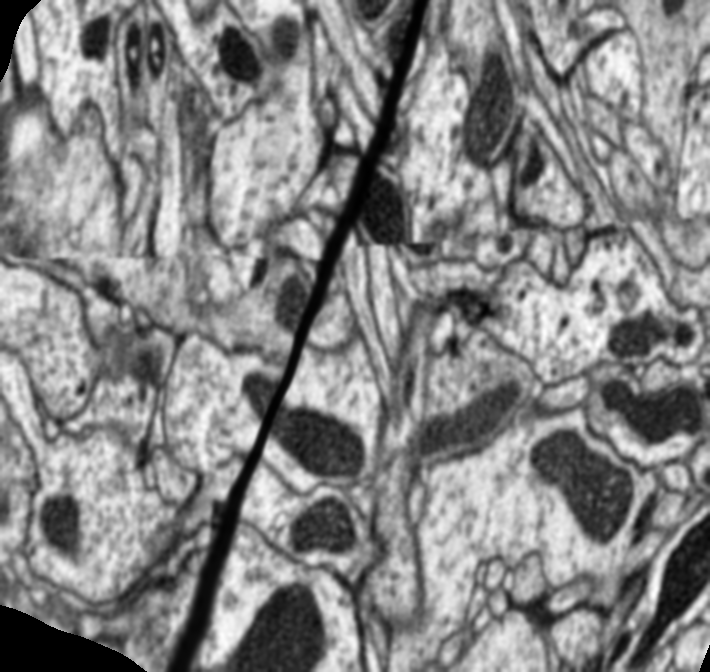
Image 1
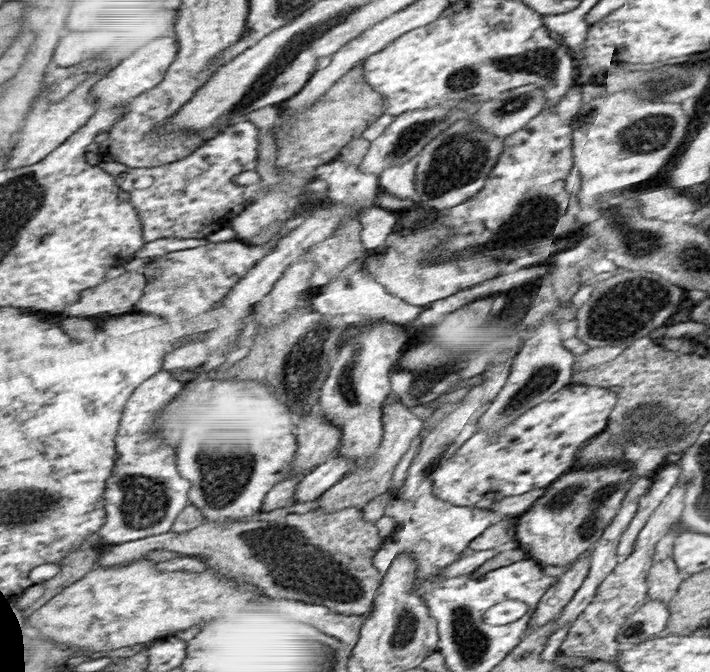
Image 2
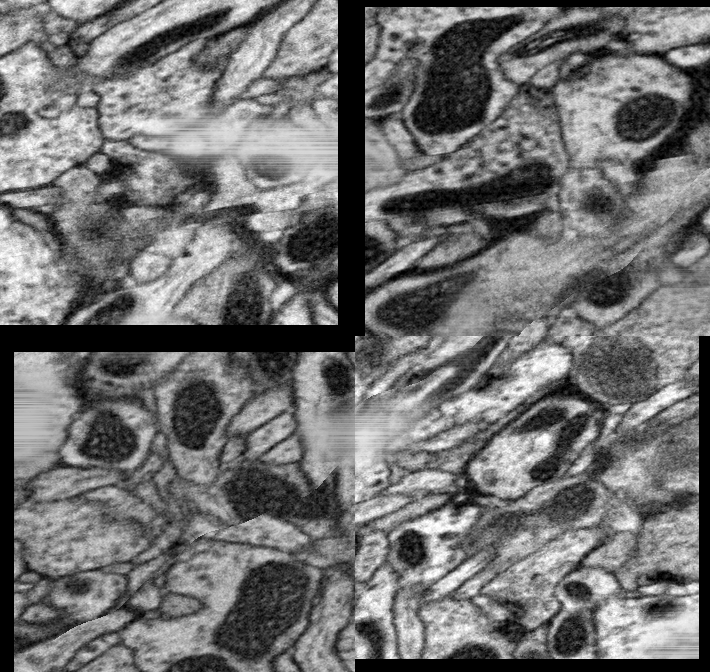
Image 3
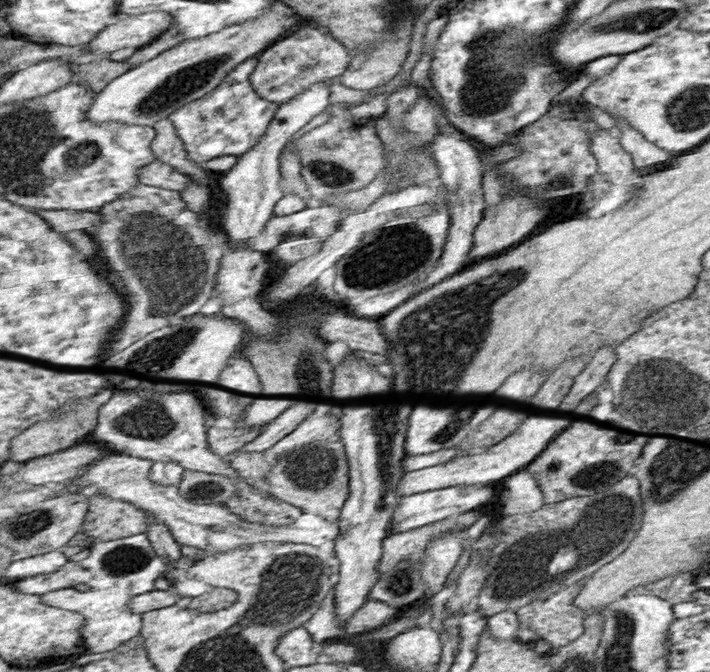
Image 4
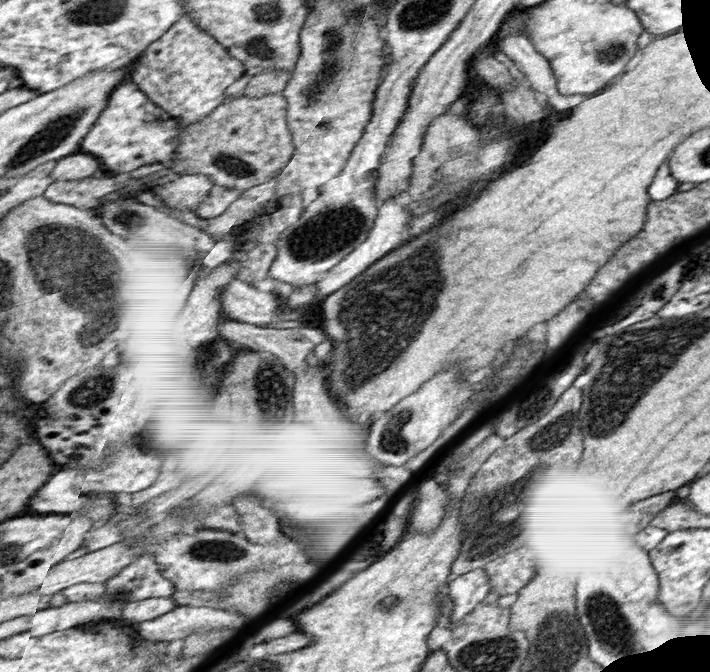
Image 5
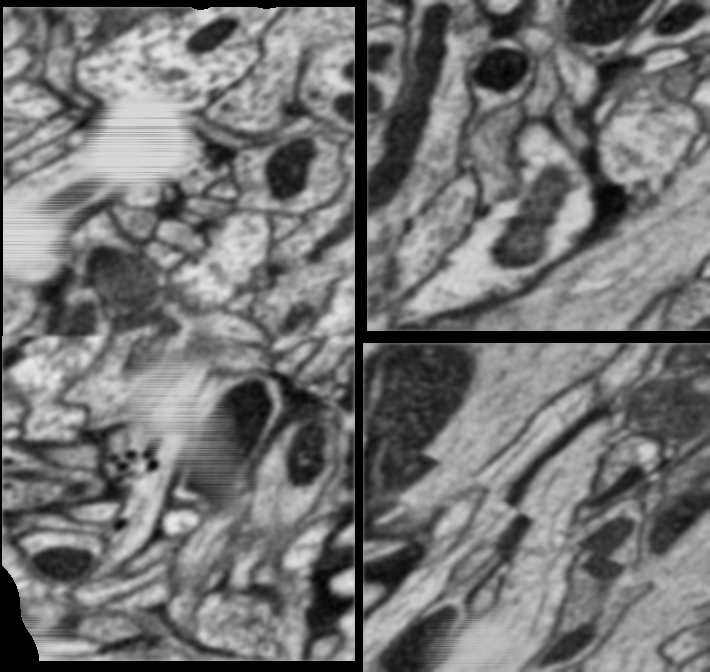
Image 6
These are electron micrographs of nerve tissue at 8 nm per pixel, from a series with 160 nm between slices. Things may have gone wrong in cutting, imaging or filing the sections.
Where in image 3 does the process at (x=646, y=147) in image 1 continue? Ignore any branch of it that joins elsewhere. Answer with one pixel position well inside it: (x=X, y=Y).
(x=571, y=642)

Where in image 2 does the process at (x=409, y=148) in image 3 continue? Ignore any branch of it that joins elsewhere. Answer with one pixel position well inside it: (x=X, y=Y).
(x=400, y=180)

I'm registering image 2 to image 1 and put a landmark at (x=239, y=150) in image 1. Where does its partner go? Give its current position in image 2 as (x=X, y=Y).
(x=446, y=235)

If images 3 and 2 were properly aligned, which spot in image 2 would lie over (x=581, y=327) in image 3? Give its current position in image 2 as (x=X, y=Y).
(x=592, y=364)

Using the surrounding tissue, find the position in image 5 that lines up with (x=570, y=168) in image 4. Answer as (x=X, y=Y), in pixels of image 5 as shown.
(x=497, y=122)

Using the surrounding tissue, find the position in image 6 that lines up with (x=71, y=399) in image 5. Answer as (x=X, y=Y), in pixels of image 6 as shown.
(x=129, y=423)

